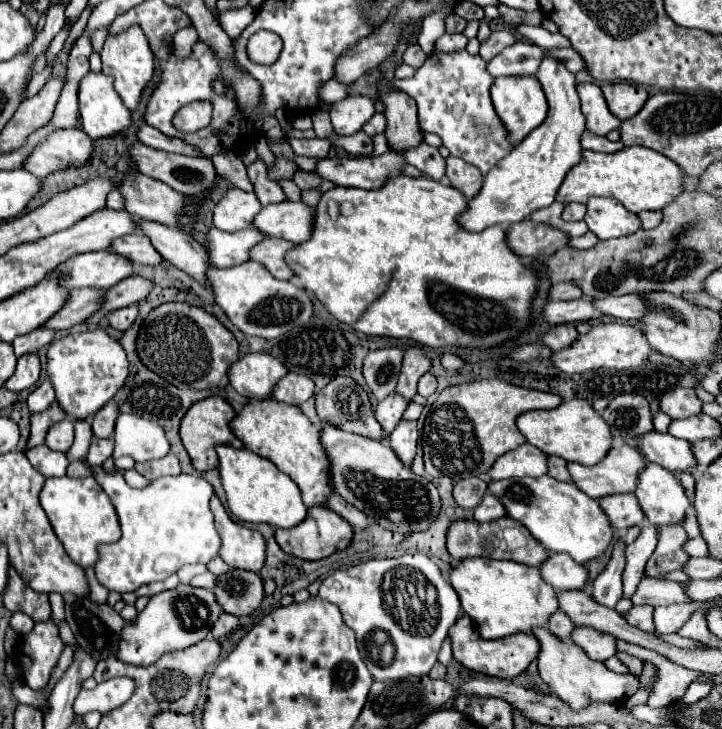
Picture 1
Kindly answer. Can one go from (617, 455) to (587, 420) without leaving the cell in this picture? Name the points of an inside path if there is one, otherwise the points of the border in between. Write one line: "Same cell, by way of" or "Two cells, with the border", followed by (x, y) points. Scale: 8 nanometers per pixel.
Two cells, with the border (567, 463), (577, 462), (584, 466), (594, 466), (594, 464), (598, 464), (600, 460), (604, 459), (604, 456), (614, 444)

